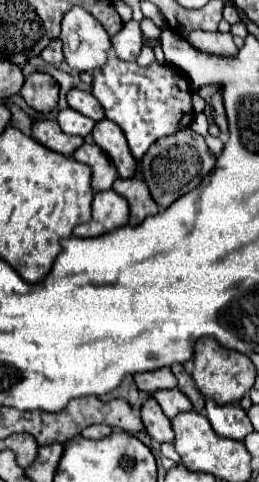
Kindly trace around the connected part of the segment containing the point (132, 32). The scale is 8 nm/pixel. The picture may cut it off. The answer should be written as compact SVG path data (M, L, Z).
M127 21L123 29L111 39L113 51L123 61L135 61L141 51L141 29L137 21Z

